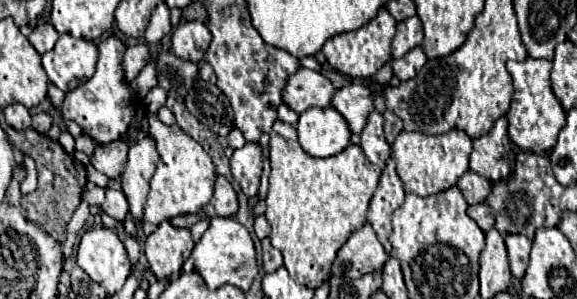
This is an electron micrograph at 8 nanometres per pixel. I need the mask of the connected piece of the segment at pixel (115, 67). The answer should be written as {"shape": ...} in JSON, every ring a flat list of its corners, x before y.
{"shape":[[109,36,101,40,97,46,99,46,99,62,97,62,95,74,85,84,65,94,61,112,63,112,63,118,75,120,83,128,83,132,91,136,97,144,109,144,127,134,129,124,135,118,135,106,131,100,131,88,121,68,123,52,127,50,127,46,117,36]]}

